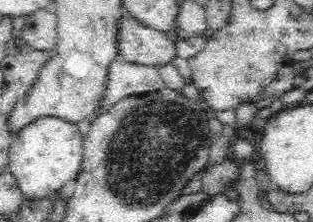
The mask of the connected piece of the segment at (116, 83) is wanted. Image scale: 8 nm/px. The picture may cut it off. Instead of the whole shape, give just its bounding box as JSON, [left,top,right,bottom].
[98,53,167,115]

